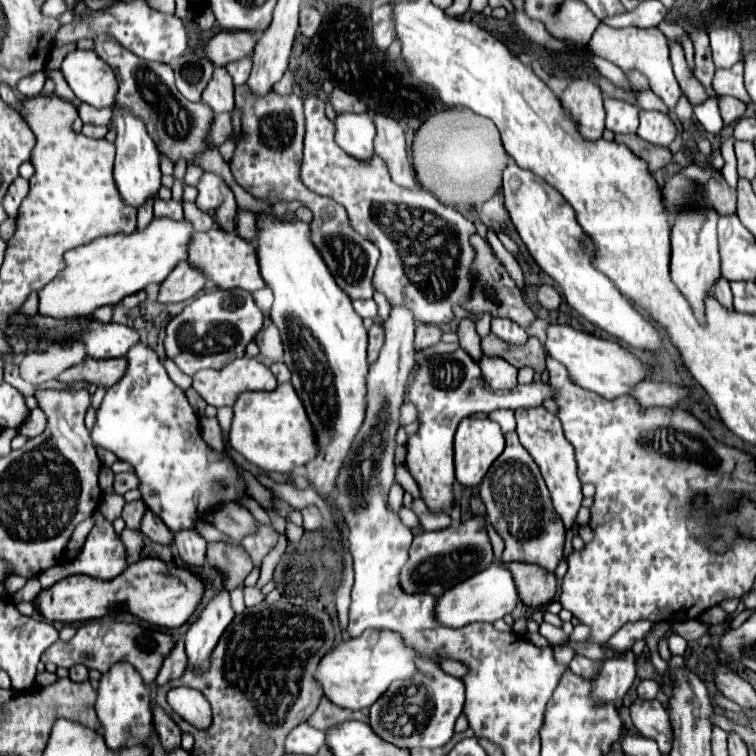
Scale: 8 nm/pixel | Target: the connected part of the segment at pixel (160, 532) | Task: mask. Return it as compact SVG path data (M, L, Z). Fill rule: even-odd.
M146 508L144 516L142 516L142 524L140 530L144 536L148 536L150 540L158 542L158 544L170 544L172 546L172 532L164 526L164 522L160 522L160 518Z

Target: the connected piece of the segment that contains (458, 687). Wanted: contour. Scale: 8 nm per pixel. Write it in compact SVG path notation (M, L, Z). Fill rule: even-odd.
M420 658L420 672L414 680L394 682L370 708L370 728L386 742L398 748L440 748L454 736L456 718L464 708L464 682L446 674L440 666ZM424 674L432 674L426 678Z

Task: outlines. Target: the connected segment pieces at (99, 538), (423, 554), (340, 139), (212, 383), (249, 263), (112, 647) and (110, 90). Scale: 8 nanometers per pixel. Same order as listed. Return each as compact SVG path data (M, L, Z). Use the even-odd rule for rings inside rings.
M96 511L94 513L95 524L94 528L90 530L90 534L86 536L86 542L82 546L82 552L70 560L70 562L60 562L56 564L54 568L48 568L40 574L40 584L42 588L50 588L54 586L56 582L72 576L72 574L86 574L86 576L94 576L94 578L102 578L102 580L110 580L118 574L122 574L126 568L128 568L128 562L126 562L126 546L122 544L122 540L118 538L118 534L114 532L112 524L106 522L106 519Z
M474 516L468 522L450 526L438 532L422 532L414 536L414 542L408 552L408 562L400 572L400 586L406 594L436 594L442 596L452 586L464 582L472 574L484 570L488 562L494 560L488 534L484 530L484 518Z
M338 114L336 144L360 162L374 158L376 126L370 114Z
M238 358L222 370L200 370L192 388L216 408L234 406L238 394L246 390L274 390L276 376L268 366L254 358Z
M212 226L206 232L196 232L190 242L190 256L188 260L204 270L204 274L216 282L218 288L242 288L246 292L256 292L266 286L260 264L258 264L258 252L256 246L244 238L240 238L236 232L226 232L220 226Z
M90 620L90 622L84 622L76 630L76 636L70 640L70 648L68 648L68 642L56 640L42 654L41 661L44 664L51 662L56 666L64 666L64 668L72 668L74 664L84 664L88 670L98 670L100 674L106 674L112 664L128 662L138 670L144 684L152 684L162 668L164 658L172 652L174 646L176 646L174 636L164 634L154 628L144 628L140 624L130 624L130 622Z
M74 50L62 62L62 74L80 102L94 108L110 108L116 96L112 68L92 50Z

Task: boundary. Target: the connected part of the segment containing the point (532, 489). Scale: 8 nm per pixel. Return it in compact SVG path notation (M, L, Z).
M516 432L506 434L506 448L490 466L480 484L480 498L486 504L486 518L492 522L500 538L504 540L504 552L500 562L530 562L554 572L564 550L566 528L552 506L546 482L528 452L520 446Z

